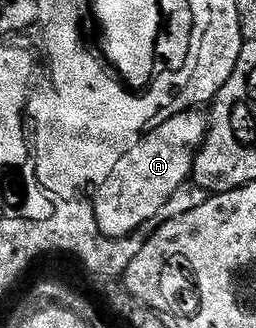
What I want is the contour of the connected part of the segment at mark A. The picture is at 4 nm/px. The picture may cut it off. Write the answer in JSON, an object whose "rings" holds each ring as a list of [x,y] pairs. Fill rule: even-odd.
{"rings":[[[199,109],[183,111],[152,126],[140,143],[118,161],[108,179],[98,184],[96,191],[99,192],[95,191],[93,195],[95,220],[105,237],[125,239],[134,236],[150,219],[158,220],[172,197],[180,194],[182,187],[179,186],[192,178],[195,155],[207,138],[209,119],[201,112]]]}

